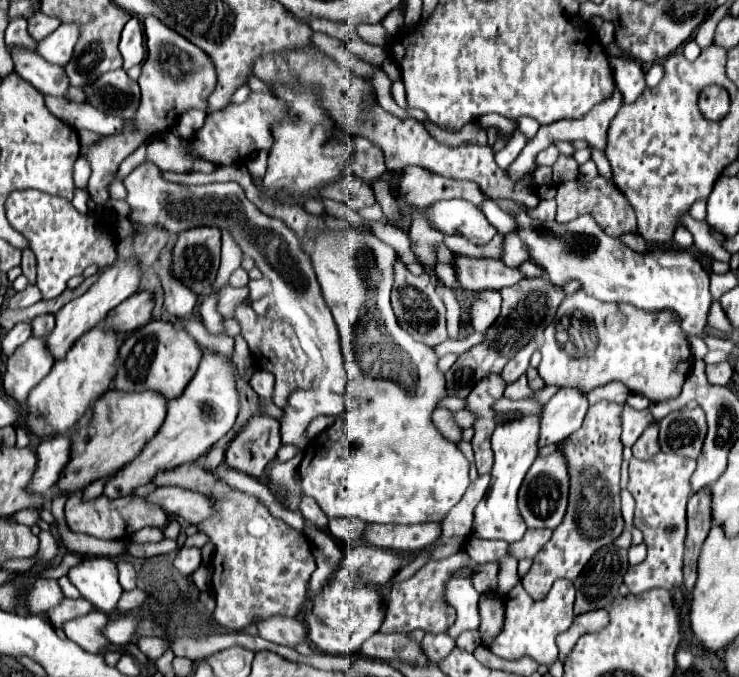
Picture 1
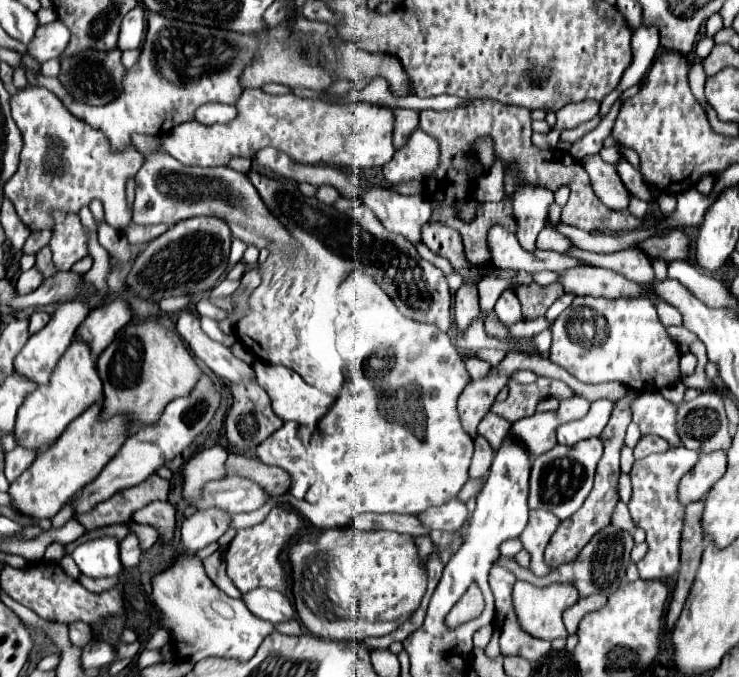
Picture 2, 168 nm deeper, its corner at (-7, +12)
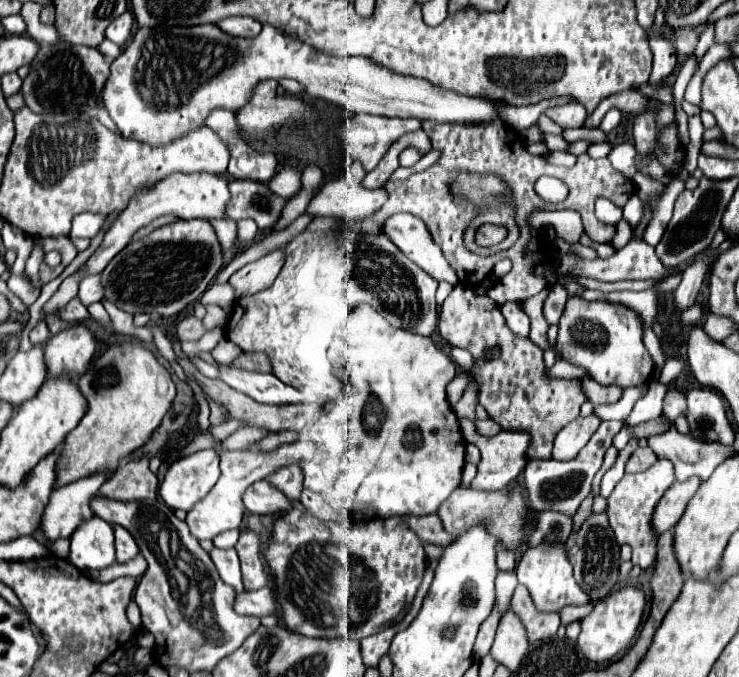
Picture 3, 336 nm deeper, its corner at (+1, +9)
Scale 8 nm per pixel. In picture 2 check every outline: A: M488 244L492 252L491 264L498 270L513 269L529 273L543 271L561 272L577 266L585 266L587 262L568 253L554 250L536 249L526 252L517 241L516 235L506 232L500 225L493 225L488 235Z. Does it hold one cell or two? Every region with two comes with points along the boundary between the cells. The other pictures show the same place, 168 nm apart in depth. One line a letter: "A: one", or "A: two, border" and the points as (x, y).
A: one

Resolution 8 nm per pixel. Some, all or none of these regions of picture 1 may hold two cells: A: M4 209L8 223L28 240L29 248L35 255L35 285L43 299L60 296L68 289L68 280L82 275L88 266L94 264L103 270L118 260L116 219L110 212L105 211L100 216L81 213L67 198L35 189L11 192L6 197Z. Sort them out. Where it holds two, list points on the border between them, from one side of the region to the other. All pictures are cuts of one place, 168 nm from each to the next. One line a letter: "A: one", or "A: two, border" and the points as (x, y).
A: one

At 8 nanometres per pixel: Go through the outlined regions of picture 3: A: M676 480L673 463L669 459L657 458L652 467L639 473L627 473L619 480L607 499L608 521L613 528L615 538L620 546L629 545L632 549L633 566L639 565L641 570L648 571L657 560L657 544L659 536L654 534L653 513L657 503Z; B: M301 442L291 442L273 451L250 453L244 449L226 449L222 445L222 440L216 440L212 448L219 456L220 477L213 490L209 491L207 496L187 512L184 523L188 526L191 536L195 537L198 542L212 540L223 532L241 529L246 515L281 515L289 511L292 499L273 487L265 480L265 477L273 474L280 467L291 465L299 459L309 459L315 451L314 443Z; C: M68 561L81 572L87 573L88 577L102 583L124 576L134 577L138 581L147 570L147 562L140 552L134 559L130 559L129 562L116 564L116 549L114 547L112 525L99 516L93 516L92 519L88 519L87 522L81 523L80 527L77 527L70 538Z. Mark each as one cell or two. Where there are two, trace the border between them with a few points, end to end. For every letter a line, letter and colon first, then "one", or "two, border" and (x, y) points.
A: one
B: two, border (264, 480), (256, 480), (242, 493), (241, 502), (245, 515)
C: two, border (115, 564), (101, 570), (87, 573)

